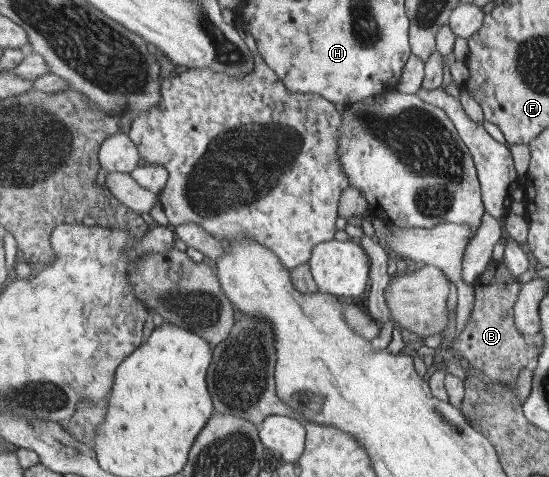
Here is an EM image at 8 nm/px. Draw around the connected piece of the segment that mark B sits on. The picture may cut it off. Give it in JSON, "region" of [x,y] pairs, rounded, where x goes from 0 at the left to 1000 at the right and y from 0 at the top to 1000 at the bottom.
{"region":[[[898,547],[876,583],[865,595],[865,642],[851,686],[831,700],[827,734],[834,734],[865,771],[891,784],[909,801],[936,801],[944,782],[960,763],[960,721],[944,692],[934,688],[936,667],[931,667],[931,642],[942,621],[942,591],[916,591],[923,566],[913,549]]]}

